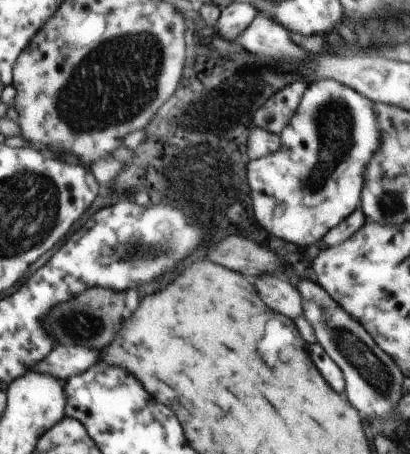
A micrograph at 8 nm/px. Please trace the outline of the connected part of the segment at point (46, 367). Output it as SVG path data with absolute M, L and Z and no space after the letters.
M57 345L51 354L32 370L51 374L53 378L59 378L64 382L72 376L83 374L85 370L89 370L99 362L101 362L101 352L97 348Z

